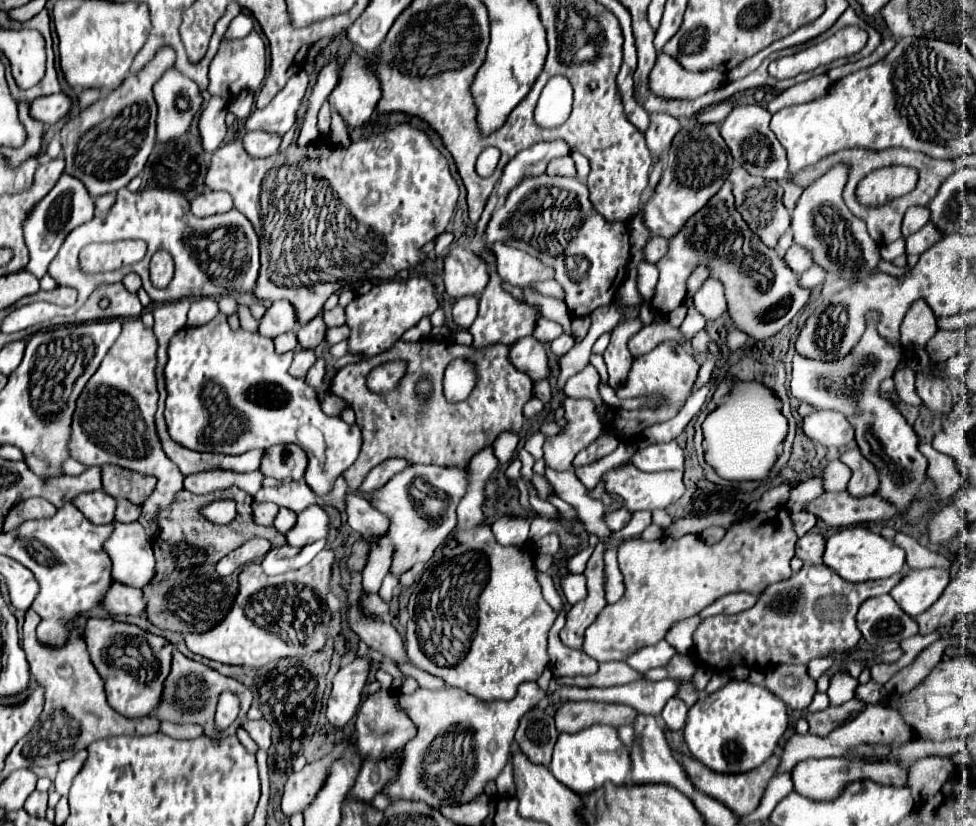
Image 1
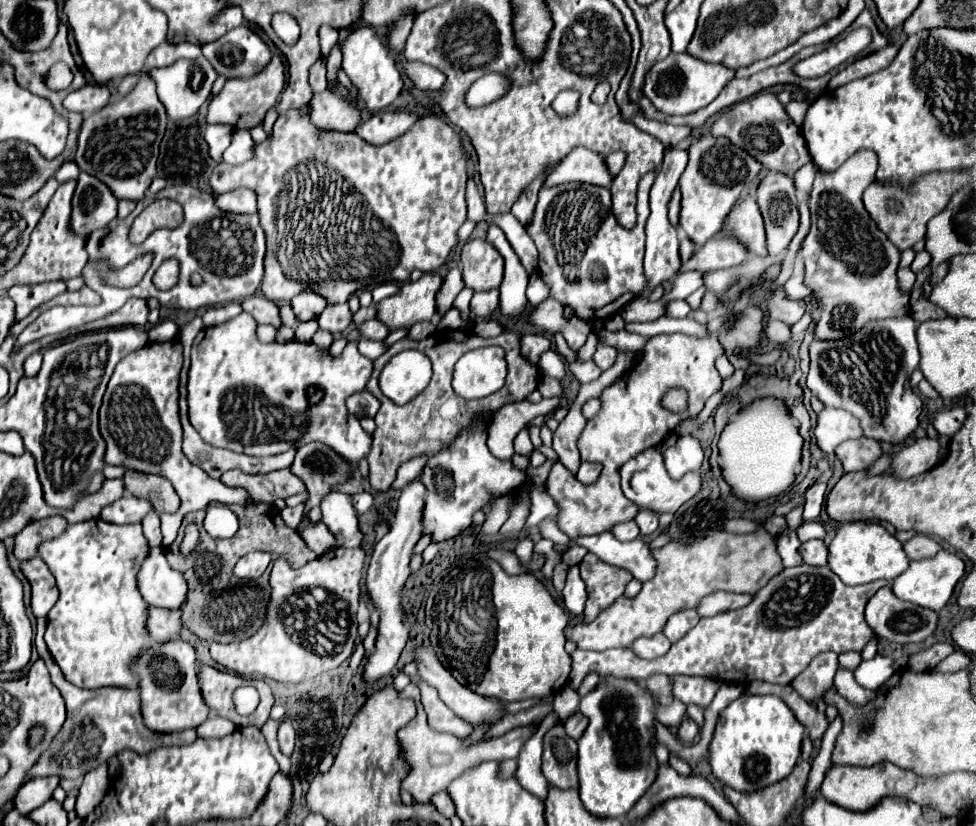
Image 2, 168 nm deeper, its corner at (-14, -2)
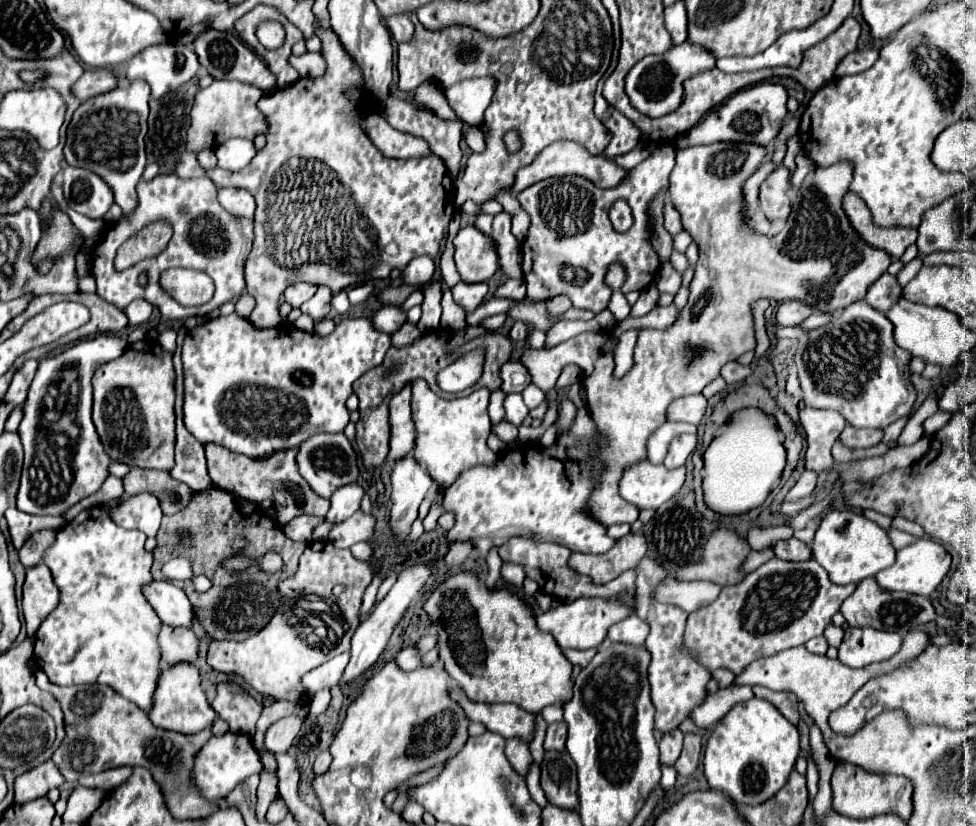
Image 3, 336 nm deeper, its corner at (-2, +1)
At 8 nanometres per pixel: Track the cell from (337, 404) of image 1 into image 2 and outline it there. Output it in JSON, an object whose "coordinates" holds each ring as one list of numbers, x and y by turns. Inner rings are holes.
{"coordinates":[[368,391,354,393,352,397,348,397,346,405,348,405,348,411,352,415,356,415,358,419,362,419,362,417,374,417,376,411,378,411,378,399,372,393,368,393]]}

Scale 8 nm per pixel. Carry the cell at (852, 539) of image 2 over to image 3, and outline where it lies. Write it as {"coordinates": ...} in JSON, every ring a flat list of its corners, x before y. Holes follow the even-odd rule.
{"coordinates":[[832,510,822,518,822,524,816,530,812,542,812,556,836,584,850,584,850,582,858,584,864,578,876,576,880,570,892,566,896,550,888,534,878,524,864,518,860,512]]}

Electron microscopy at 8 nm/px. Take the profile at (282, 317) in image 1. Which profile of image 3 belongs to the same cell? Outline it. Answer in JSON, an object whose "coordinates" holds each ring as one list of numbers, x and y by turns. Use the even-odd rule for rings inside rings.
{"coordinates":[[296,282,292,286,288,286,284,290,284,300,292,306,292,308,300,308,304,302,308,302,312,296,316,294,316,286,308,284,308,282]]}

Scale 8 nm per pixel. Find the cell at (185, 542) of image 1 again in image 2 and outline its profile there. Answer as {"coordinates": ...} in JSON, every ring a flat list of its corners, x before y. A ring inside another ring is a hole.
{"coordinates":[[252,503,252,507,230,507,236,515,238,515,238,519,240,519,240,529,236,531,236,535,232,537,232,539,214,539,214,537,210,537,206,531,204,531,204,527,202,527,202,521,204,521,204,515,206,515,206,511,192,511,192,513,188,513,186,517,184,517,184,523,182,523,182,529,180,529,180,533,178,533,178,537,176,537,176,541,166,549,166,559,168,559,168,563,170,563,170,567,172,569,178,569,184,577,186,577,186,581,188,581,188,603,182,607,182,619,184,619,184,627,186,629,190,629,190,631,194,631,198,637,202,637,202,639,206,639,206,641,216,641,216,643,236,643,236,641,244,641,244,639,248,639,248,637,252,637,264,623,266,623,266,609,268,609,268,601,270,601,270,585,268,585,268,579,266,579,266,575,264,577,260,577,260,581,256,579,256,581,242,581,242,579,236,579,234,575,232,575,232,567,234,567,234,563,242,557,242,555,246,555,250,549,264,549,264,551,270,551,270,553,278,553,278,555,284,555,288,561,290,561,290,565,292,567,302,567,302,565,306,565,308,561,312,561,312,559,316,559,316,553,312,551,312,549,308,549,308,545,304,543,304,539,298,535,298,531,294,531,294,529,290,529,284,521,282,521,282,517,280,517,280,511,274,507,274,505,268,505,268,503],[190,521,194,521,196,525,198,525,198,529,200,529,200,545,196,547,196,551,188,557,188,559,182,559,180,557,180,551,178,551,178,547,180,547,180,543,182,543,182,531,184,531,184,527,190,523]]}

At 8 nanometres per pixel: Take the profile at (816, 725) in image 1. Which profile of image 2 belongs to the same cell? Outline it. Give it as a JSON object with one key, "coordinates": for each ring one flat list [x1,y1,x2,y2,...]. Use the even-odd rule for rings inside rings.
{"coordinates":[[756,681,748,685,748,693,752,695,776,695,780,697,796,715,796,719,808,729,808,737,812,741,822,739,824,731,828,729,828,721,824,711,820,711,814,703,802,699,790,685,772,685,764,681]]}

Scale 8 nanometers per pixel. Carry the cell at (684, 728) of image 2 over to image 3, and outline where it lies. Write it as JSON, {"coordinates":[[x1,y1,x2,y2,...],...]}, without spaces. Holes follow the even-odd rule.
{"coordinates":[[676,728,676,732,666,732,660,740,660,764,674,766,682,750,682,732]]}

